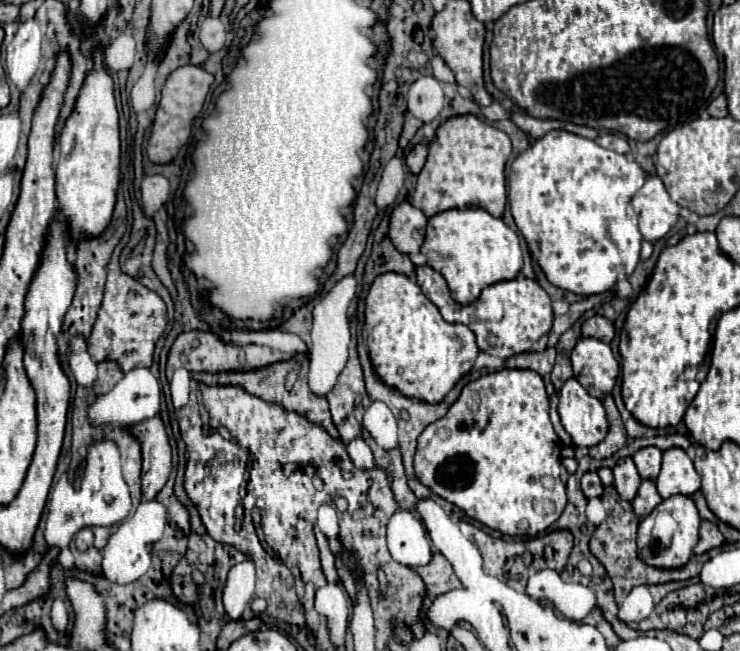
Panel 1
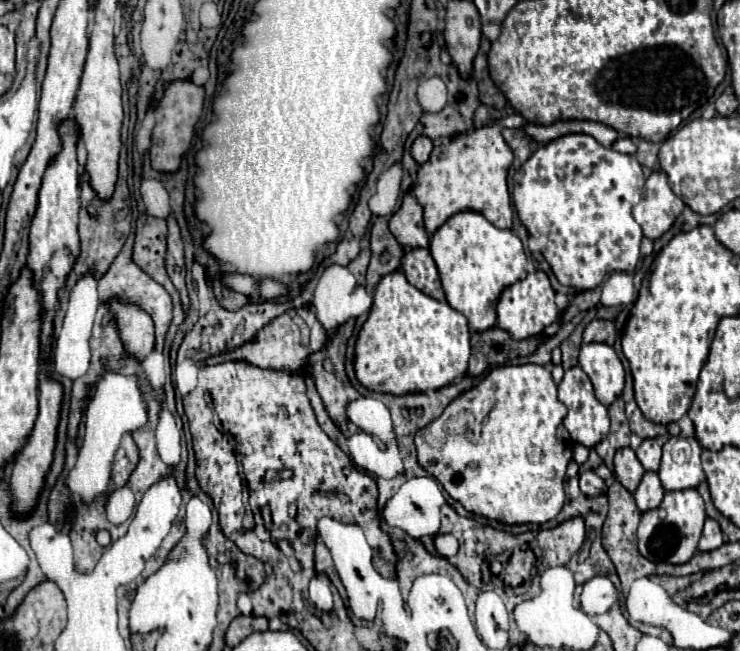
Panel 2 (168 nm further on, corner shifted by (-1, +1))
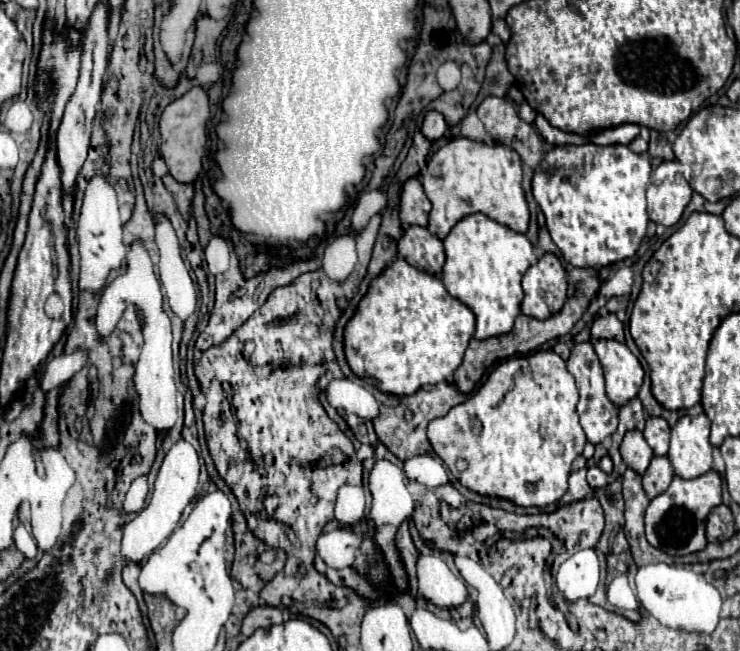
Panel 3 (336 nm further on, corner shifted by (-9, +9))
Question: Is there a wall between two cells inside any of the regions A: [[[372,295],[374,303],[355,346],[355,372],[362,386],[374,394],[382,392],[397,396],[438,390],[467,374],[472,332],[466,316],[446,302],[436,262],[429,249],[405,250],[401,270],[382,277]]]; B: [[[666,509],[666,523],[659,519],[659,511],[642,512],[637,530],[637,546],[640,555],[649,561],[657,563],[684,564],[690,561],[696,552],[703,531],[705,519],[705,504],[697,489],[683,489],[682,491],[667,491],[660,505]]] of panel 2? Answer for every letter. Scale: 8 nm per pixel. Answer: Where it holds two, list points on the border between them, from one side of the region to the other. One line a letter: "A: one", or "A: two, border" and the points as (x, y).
A: two, border (401, 269), (405, 277), (417, 288), (429, 296), (445, 302)
B: one

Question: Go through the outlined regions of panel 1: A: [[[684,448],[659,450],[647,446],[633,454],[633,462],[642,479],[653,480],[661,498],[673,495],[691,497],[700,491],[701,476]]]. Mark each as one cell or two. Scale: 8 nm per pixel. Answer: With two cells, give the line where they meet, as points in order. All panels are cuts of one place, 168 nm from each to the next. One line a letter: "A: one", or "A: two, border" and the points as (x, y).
A: two, border (662, 451), (661, 465), (655, 480)

